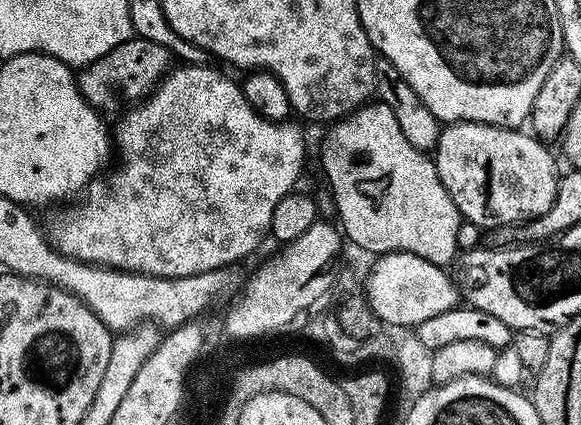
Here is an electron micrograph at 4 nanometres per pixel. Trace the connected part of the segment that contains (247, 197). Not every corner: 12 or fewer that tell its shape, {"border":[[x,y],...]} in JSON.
{"border":[[212,65],[114,123],[124,167],[52,219],[81,263],[231,268],[304,135]]}

